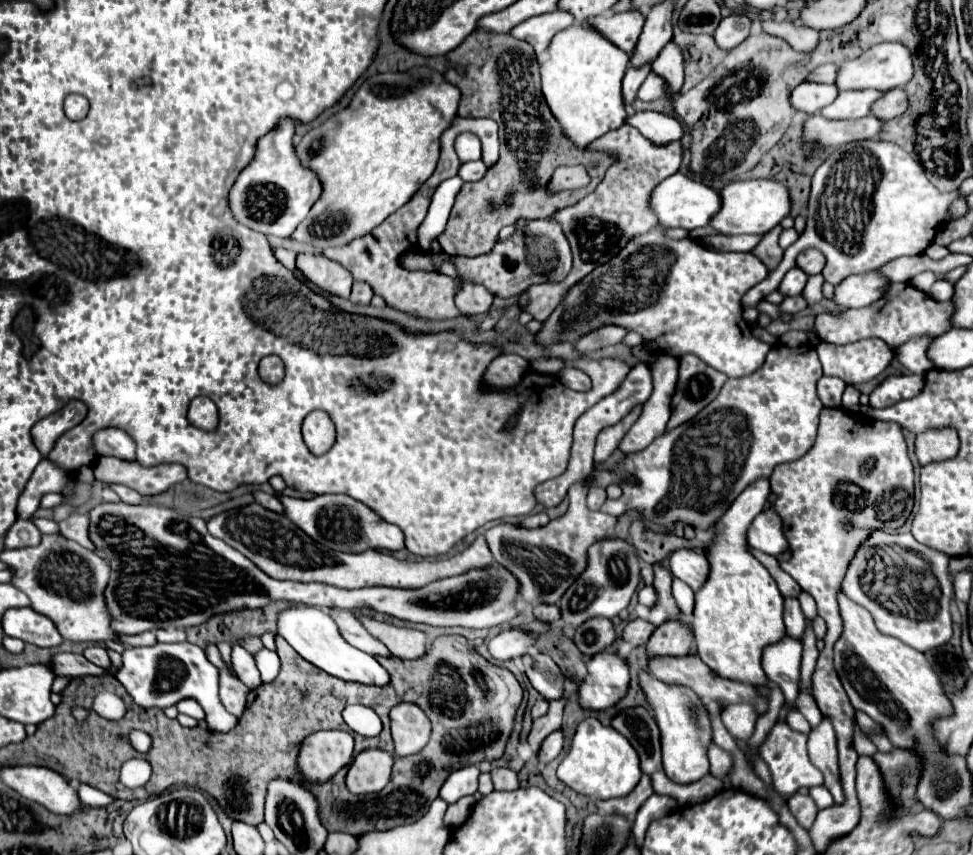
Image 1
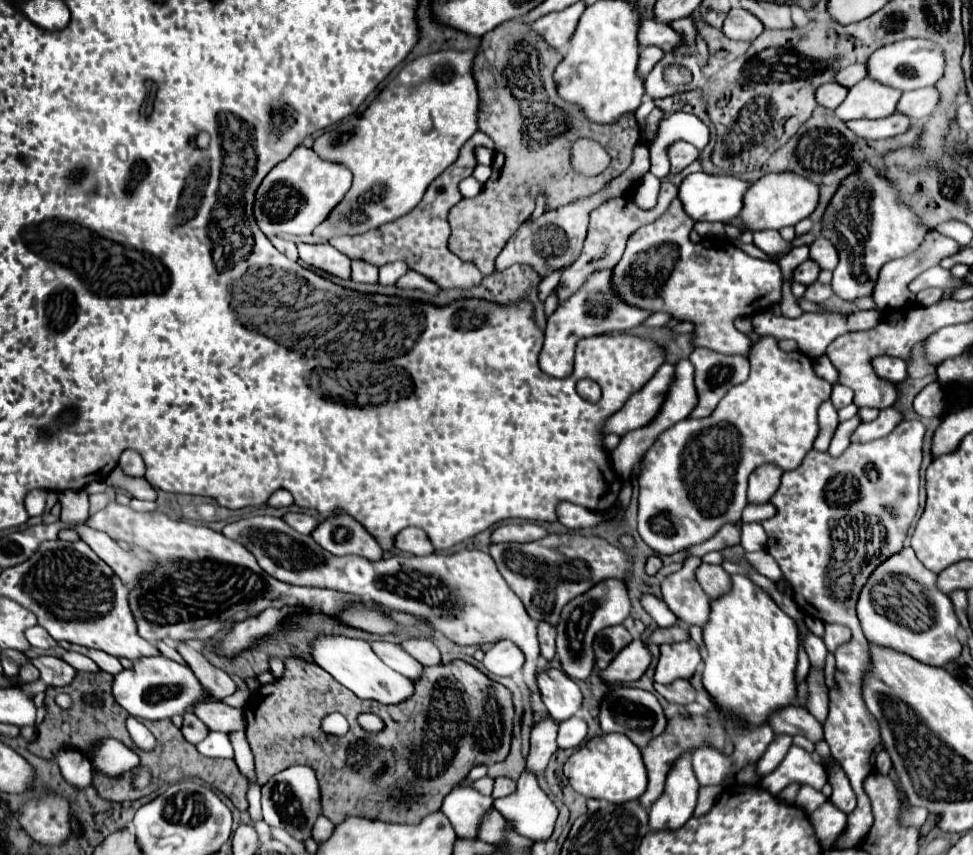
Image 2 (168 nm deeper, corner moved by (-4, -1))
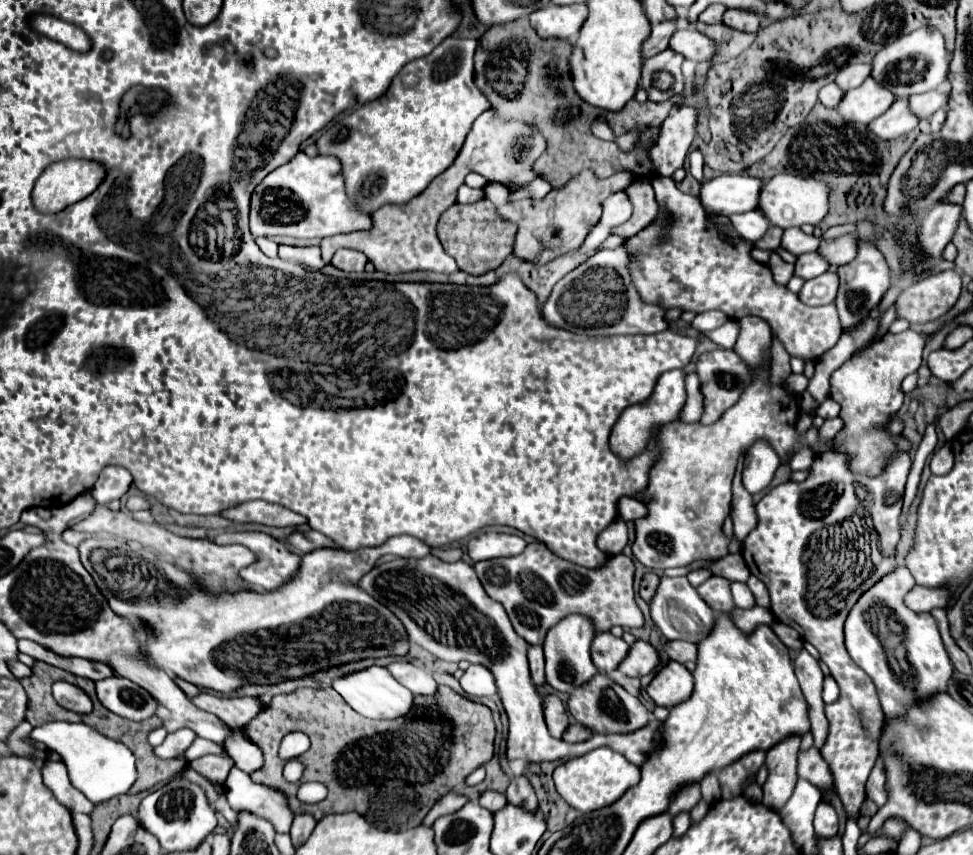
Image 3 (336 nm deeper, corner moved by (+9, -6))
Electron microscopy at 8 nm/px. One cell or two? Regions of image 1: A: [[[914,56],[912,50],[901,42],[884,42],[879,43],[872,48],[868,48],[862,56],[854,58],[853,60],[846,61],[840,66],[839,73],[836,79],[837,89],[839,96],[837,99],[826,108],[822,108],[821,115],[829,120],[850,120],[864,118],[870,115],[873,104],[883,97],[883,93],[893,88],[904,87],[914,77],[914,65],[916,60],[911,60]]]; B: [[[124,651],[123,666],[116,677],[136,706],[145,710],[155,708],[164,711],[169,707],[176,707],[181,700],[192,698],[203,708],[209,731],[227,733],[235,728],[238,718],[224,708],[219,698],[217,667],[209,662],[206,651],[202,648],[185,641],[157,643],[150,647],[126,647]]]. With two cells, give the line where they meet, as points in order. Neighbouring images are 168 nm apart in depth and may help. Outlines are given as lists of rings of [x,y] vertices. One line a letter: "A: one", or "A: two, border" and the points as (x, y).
A: two, border (840, 91), (873, 88), (883, 92)
B: one

